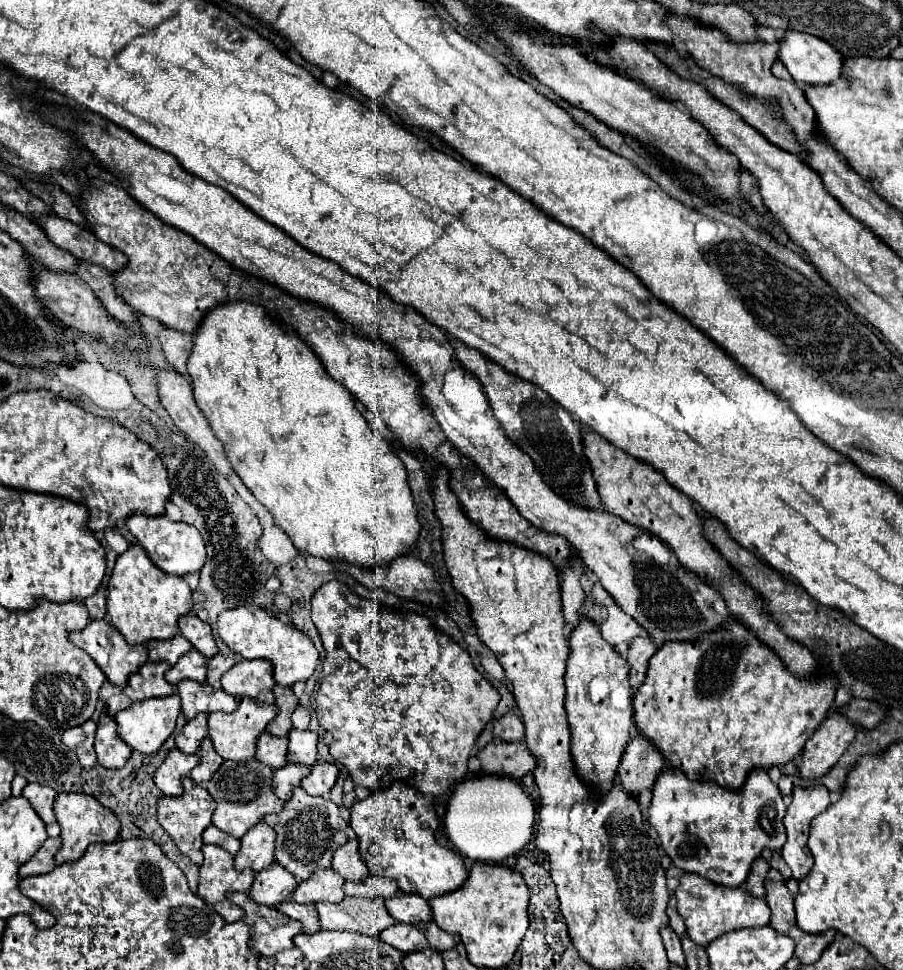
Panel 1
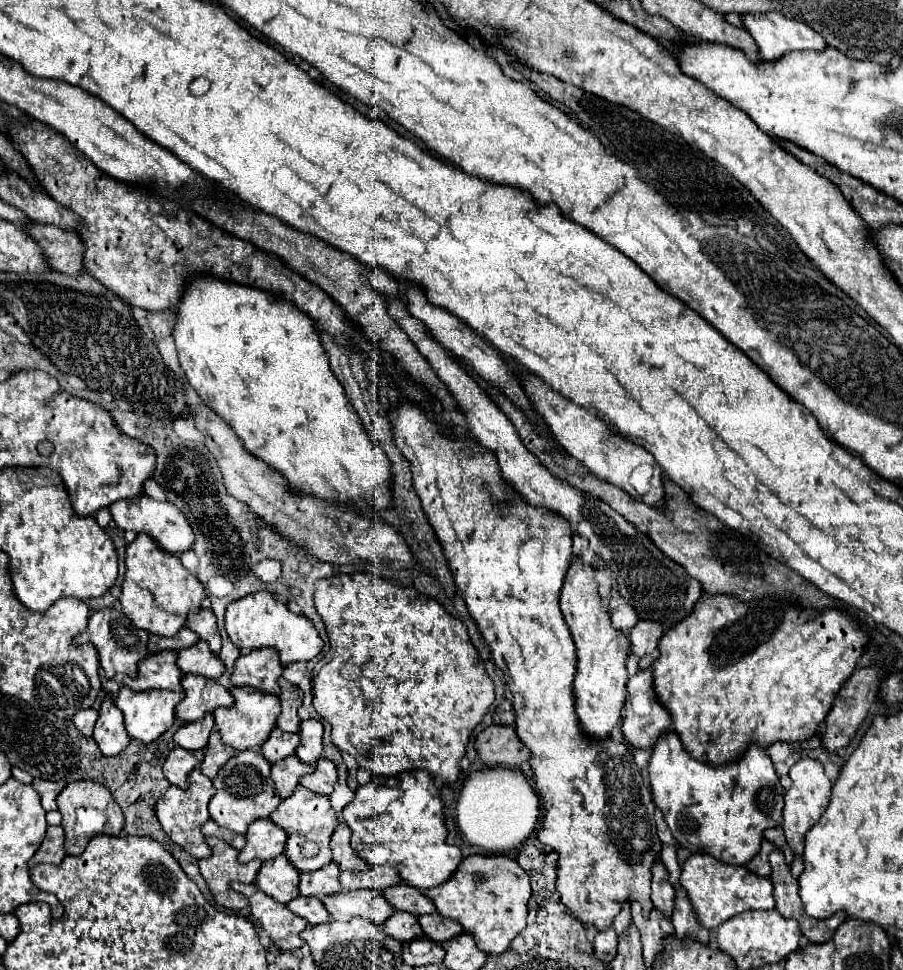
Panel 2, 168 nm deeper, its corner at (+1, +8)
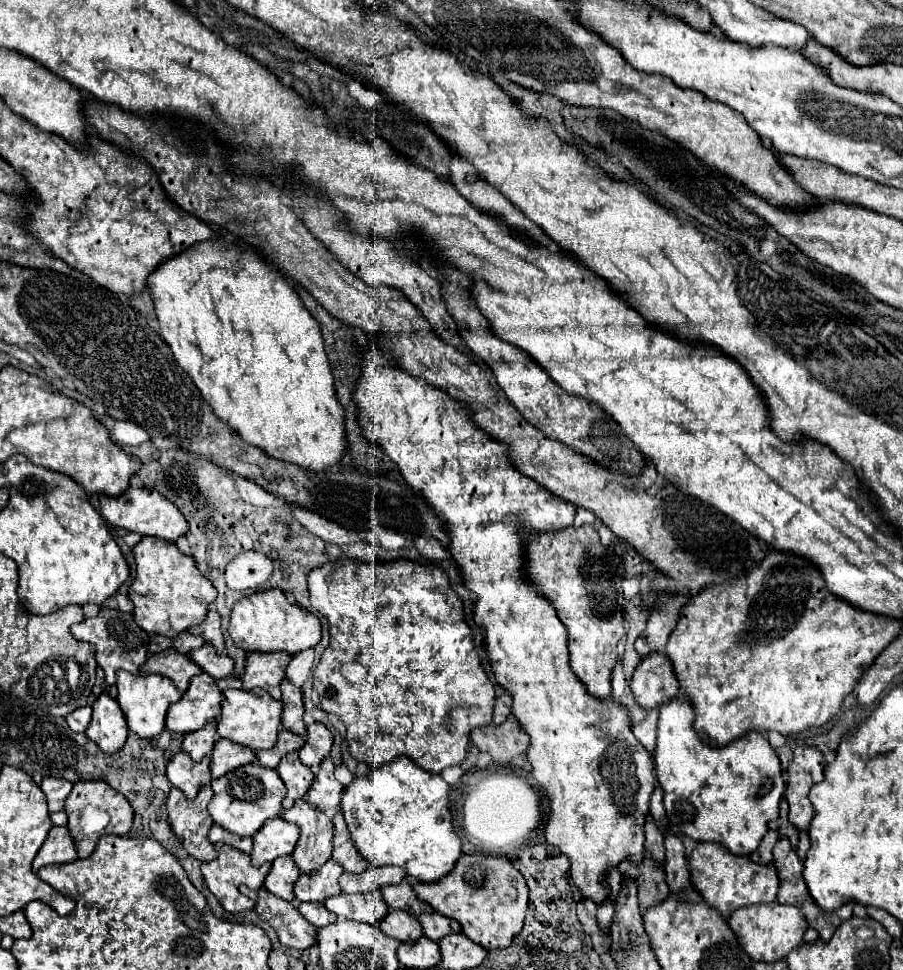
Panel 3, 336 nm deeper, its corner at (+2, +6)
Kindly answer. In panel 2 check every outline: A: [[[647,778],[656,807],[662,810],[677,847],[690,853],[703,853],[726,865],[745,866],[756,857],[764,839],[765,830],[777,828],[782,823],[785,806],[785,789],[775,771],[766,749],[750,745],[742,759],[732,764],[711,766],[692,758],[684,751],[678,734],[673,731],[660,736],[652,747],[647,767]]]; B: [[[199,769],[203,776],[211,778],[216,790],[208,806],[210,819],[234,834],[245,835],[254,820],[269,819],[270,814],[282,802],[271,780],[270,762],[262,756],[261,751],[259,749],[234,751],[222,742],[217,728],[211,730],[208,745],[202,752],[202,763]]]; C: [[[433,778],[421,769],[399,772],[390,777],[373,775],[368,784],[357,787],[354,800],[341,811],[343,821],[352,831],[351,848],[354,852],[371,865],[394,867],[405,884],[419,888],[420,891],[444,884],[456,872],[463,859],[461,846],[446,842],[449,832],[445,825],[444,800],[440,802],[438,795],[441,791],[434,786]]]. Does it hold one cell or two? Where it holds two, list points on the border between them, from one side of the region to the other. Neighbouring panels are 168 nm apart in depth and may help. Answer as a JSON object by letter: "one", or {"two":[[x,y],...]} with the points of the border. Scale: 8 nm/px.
{"A":"one","B":{"two":[[235,751],[222,765],[211,779]]},"C":"one"}

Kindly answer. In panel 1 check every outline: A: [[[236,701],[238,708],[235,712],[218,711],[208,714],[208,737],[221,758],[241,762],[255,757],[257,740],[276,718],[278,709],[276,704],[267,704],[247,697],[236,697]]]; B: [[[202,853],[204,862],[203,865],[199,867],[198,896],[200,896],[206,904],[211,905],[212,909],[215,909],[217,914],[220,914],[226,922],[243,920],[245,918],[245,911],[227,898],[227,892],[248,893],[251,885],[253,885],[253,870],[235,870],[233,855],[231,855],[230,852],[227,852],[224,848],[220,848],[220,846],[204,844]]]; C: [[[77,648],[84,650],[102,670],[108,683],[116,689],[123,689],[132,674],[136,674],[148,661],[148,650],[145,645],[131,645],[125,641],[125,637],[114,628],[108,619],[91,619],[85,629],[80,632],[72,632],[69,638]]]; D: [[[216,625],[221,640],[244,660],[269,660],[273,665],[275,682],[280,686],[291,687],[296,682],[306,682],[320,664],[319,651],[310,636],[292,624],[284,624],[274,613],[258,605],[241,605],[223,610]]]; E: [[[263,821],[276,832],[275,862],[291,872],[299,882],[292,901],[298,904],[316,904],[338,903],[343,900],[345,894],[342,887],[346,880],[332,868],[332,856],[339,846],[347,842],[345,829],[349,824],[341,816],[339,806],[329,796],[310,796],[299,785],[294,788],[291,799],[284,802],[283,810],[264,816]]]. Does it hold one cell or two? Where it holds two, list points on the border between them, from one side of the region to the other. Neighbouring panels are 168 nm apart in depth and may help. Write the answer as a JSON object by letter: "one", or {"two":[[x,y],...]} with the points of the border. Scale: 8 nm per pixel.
{"A":"one","B":"one","C":"one","D":"one","E":{"two":[[331,867],[315,869],[299,882]]}}

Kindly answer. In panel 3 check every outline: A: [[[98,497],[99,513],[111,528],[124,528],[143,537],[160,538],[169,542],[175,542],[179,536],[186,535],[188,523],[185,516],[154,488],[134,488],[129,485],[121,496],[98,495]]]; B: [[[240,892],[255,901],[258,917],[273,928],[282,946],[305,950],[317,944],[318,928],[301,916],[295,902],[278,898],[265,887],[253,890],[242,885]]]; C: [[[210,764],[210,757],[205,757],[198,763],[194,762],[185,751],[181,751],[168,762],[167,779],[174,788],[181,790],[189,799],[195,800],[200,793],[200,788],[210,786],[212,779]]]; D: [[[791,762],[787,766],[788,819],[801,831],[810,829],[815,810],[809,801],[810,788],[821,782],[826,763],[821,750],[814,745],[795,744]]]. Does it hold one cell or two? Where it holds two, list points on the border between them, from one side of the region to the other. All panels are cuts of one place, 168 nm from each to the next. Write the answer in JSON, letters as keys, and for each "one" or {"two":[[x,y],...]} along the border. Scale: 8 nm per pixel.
{"A":"one","B":"one","C":"one","D":"one"}

